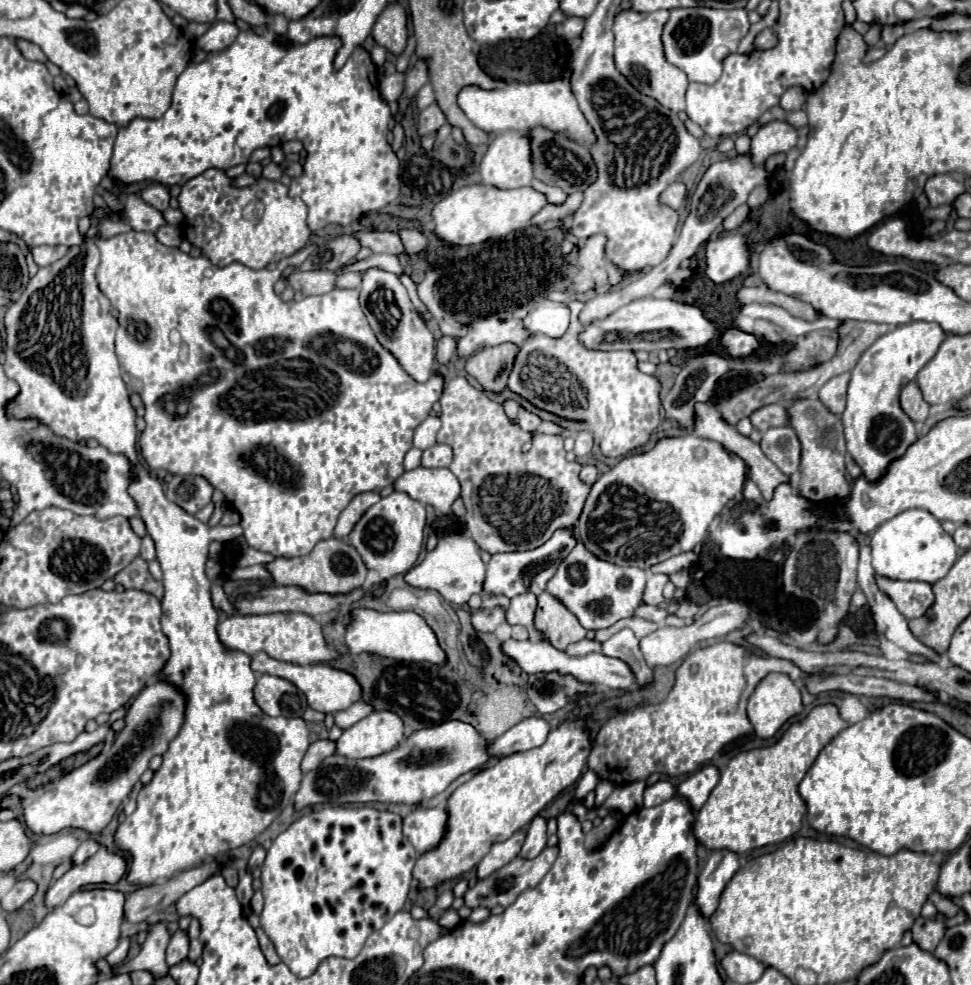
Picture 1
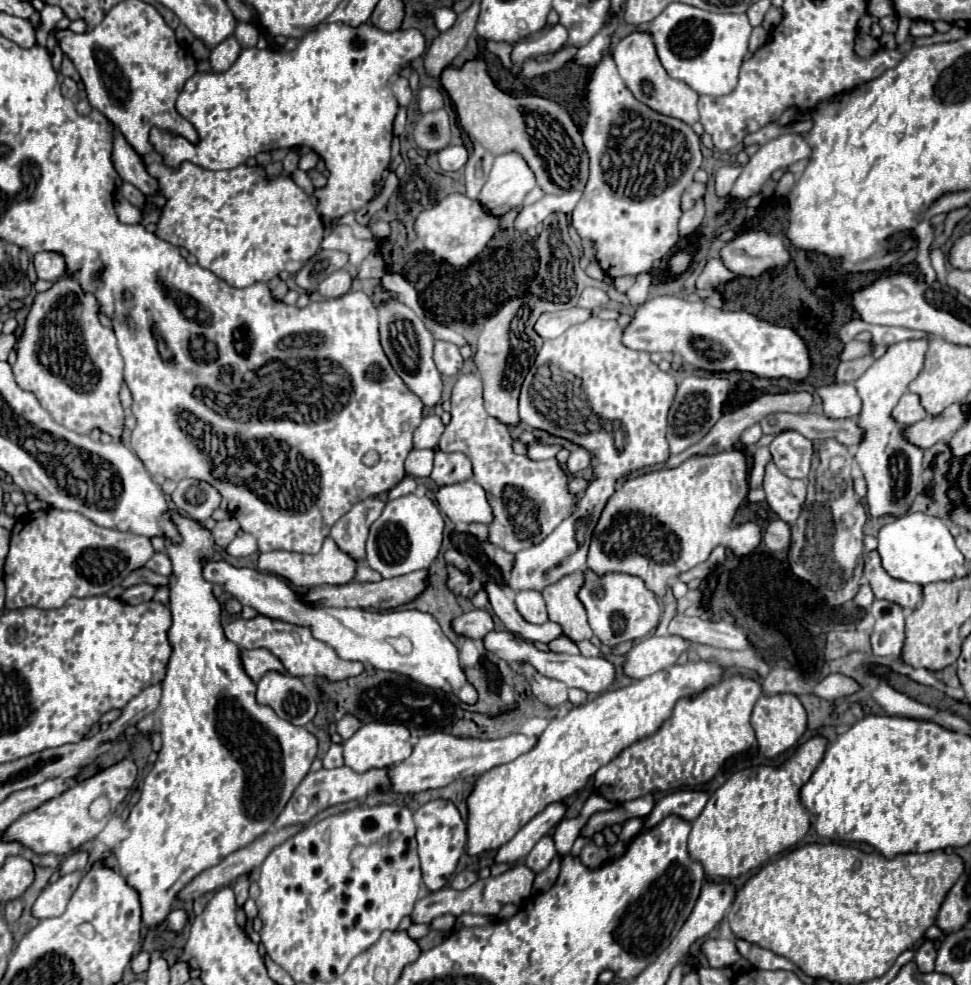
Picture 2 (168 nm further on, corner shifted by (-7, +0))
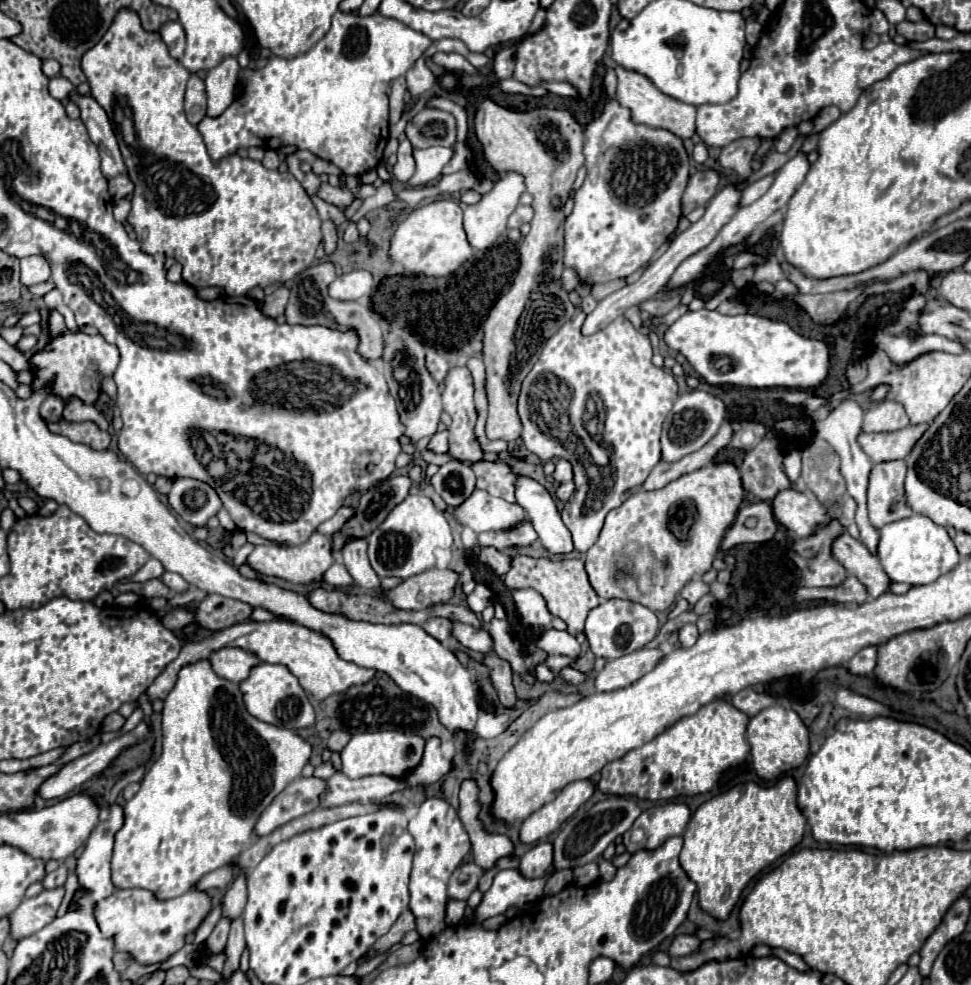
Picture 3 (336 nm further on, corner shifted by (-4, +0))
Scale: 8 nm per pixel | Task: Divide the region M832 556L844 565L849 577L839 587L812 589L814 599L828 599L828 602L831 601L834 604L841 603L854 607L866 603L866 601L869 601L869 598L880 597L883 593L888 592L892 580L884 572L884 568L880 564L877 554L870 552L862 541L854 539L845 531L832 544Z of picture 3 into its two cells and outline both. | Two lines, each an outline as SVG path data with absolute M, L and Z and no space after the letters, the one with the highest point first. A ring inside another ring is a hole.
M845 531L832 544L832 556L844 565L849 575L856 577L866 587L869 598L888 592L892 580L884 572L877 554L870 552L862 541Z
M849 575L839 587L812 589L812 595L814 599L828 599L828 602L846 604L851 607L860 606L869 601L866 587L853 575Z

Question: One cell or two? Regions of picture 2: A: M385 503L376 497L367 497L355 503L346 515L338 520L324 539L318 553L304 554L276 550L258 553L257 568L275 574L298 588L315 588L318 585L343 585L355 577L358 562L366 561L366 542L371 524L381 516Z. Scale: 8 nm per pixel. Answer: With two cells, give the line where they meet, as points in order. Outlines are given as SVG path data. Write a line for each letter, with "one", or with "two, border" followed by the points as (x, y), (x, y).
A: two, border (329, 535), (343, 551), (357, 562)

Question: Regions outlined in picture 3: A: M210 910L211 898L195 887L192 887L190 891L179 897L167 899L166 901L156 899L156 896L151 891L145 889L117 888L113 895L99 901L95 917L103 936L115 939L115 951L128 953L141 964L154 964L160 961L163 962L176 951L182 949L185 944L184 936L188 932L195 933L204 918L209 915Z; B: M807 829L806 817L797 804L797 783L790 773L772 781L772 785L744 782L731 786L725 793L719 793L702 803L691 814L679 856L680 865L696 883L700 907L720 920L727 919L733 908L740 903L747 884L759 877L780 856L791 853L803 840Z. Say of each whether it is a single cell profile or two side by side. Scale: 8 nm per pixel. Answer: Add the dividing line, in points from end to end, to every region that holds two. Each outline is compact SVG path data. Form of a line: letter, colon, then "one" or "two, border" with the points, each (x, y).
A: one
B: one

